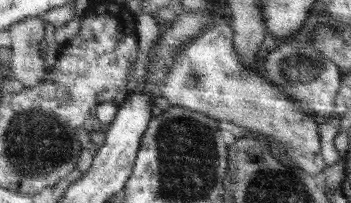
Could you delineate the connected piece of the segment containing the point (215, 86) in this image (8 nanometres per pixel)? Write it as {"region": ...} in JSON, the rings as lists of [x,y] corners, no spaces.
{"region":[[[211,17],[201,33],[193,35],[179,51],[173,51],[173,61],[163,71],[161,83],[157,85],[159,97],[163,97],[169,107],[185,107],[197,113],[207,113],[217,121],[227,121],[245,129],[259,131],[291,147],[289,157],[297,163],[301,171],[319,179],[319,187],[325,187],[321,175],[325,173],[325,163],[319,153],[319,139],[315,129],[315,119],[299,113],[299,109],[287,101],[285,93],[279,93],[269,83],[259,79],[253,71],[245,71],[233,47],[233,29],[219,19]]]}

